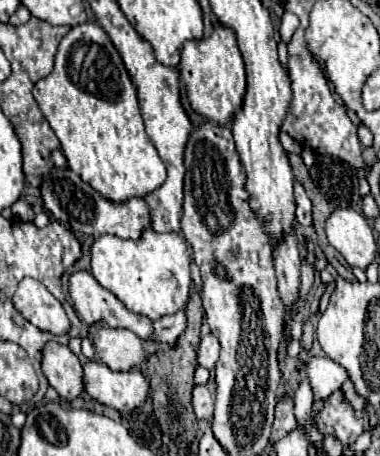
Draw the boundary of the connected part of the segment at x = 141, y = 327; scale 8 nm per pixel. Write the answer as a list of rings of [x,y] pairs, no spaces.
[[[73,272],[69,276],[69,296],[73,300],[73,308],[77,312],[77,316],[85,322],[85,324],[95,324],[97,320],[105,320],[107,326],[111,328],[127,328],[127,330],[133,330],[139,338],[147,340],[151,338],[153,334],[153,328],[151,328],[151,320],[145,318],[145,316],[139,316],[139,314],[133,314],[129,312],[119,300],[115,294],[111,294],[109,290],[105,290],[101,284],[97,284],[97,280],[91,276],[91,272]]]

